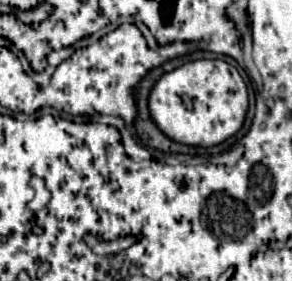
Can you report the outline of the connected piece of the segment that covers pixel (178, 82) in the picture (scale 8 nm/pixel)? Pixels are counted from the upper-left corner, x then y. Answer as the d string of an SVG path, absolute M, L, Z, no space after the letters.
M199 59L165 73L149 97L149 111L157 127L177 143L213 147L235 135L249 107L247 85L239 71L221 59Z

